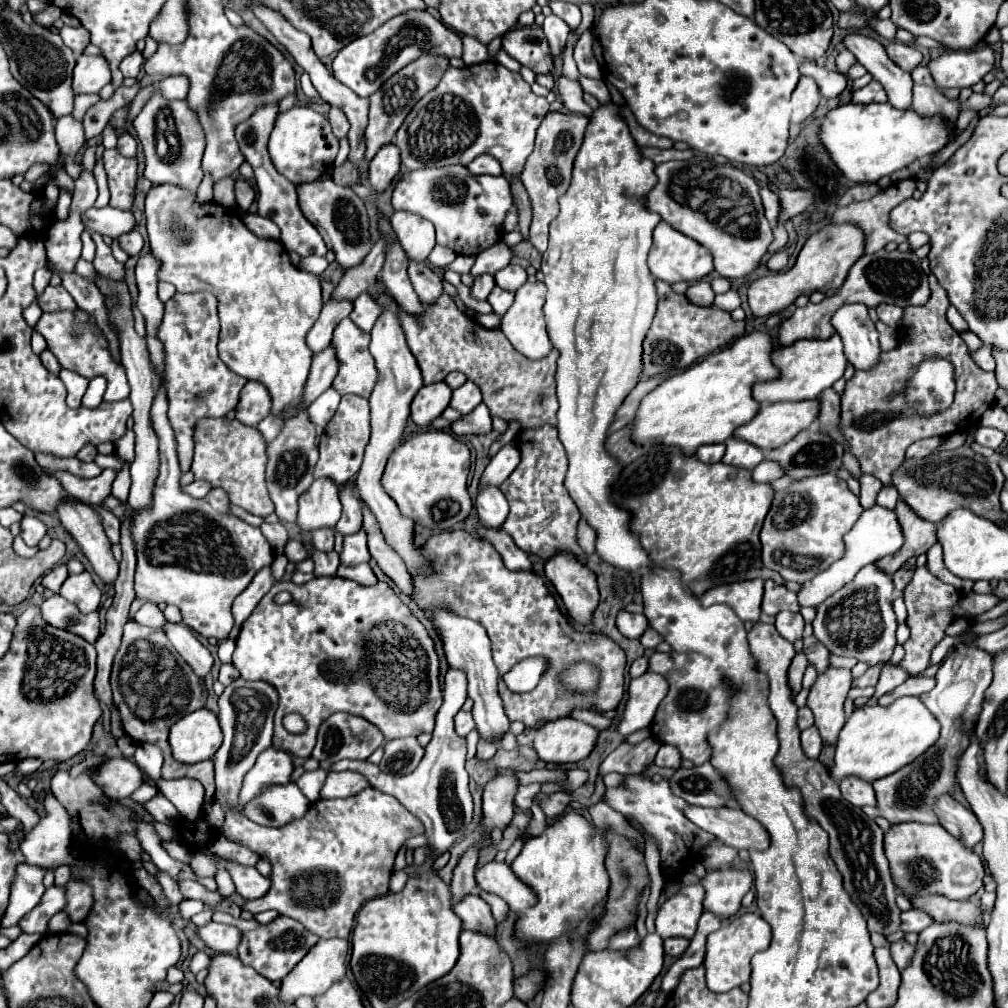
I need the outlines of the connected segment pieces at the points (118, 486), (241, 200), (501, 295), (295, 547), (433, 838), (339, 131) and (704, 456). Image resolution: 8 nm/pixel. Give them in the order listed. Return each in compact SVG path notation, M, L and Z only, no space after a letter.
M128 464L122 468L122 472L116 476L114 484L112 484L112 494L118 500L126 500L128 498L128 490L130 490L130 472L128 472Z
M236 180L236 202L242 210L248 210L256 198L256 190L248 180Z
M496 286L496 288L490 292L488 302L492 304L494 312L496 312L498 316L502 316L502 314L506 314L508 308L514 304L514 294L512 294L512 292L506 292L506 290L502 290L502 288Z
M289 540L285 546L284 555L289 562L296 564L307 559L307 550L302 543L296 540Z
M450 668L446 674L446 684L444 684L444 704L436 716L436 728L434 728L434 738L426 746L426 754L420 762L420 766L408 774L408 776L390 776L380 772L376 764L370 762L358 762L358 760L340 760L338 764L332 766L332 770L354 770L362 772L368 780L370 786L386 792L394 798L398 798L422 824L426 826L426 838L428 838L428 848L436 850L438 854L446 852L454 842L458 842L470 828L472 822L472 796L468 790L468 772L464 768L466 764L466 740L460 738L454 732L454 716L466 702L466 674L460 670Z
M334 106L330 108L330 126L332 126L332 132L334 132L336 138L344 138L348 134L348 126L350 124L348 124L344 112L334 108Z
M704 444L702 448L696 450L696 456L698 456L702 462L712 464L712 462L720 462L720 460L722 460L724 450L726 450L724 444Z

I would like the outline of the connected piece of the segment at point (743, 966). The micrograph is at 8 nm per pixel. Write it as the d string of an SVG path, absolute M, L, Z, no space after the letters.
M744 914L714 934L708 936L708 948L706 948L706 958L704 958L704 968L706 968L706 982L712 992L730 992L732 988L744 984L750 980L750 960L756 952L762 952L768 948L772 940L772 930L770 924L764 922L758 914Z

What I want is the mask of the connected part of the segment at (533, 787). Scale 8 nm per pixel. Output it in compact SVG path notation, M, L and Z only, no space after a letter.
M530 784L530 786L520 786L518 794L516 794L516 810L528 810L532 806L534 796L540 792L538 784Z

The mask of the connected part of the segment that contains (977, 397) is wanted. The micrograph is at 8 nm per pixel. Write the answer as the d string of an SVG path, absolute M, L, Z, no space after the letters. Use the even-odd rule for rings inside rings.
M930 274L930 290L932 290L932 296L924 306L906 306L904 308L904 316L901 321L901 328L904 331L902 332L902 344L892 352L884 352L882 360L880 360L878 368L874 368L874 372L856 372L854 378L846 382L846 390L842 396L842 434L846 436L846 440L850 440L850 452L854 452L854 456L858 456L858 460L862 464L862 472L874 474L882 484L890 484L890 472L894 468L898 468L898 464L902 464L904 454L912 442L930 438L930 436L950 436L954 432L962 432L966 428L976 426L980 416L988 408L994 406L994 392L998 390L994 372L984 372L974 364L974 360L970 360L968 346L964 344L960 334L948 324L946 308L950 302L948 302L946 292L940 288L938 280L932 274ZM934 356L946 358L948 362L952 362L956 394L954 394L954 402L946 410L940 410L932 416L920 416L912 406L906 404L902 390L906 388L908 380L912 378L912 374L920 366L920 362L934 358Z

